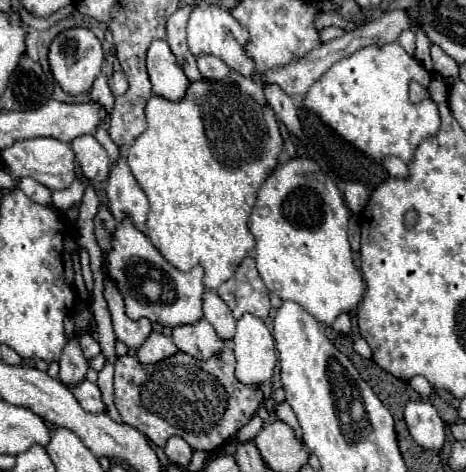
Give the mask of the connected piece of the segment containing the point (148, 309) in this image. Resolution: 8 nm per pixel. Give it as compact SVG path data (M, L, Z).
M122 220L118 224L116 248L112 248L112 256L108 256L108 262L108 276L118 284L120 292L124 292L126 312L128 316L132 316L132 320L144 316L150 322L174 328L180 324L196 324L204 318L202 296L206 292L206 286L202 284L202 266L196 266L190 272L180 272L168 260L164 260L164 256L142 232L132 226L130 220Z

